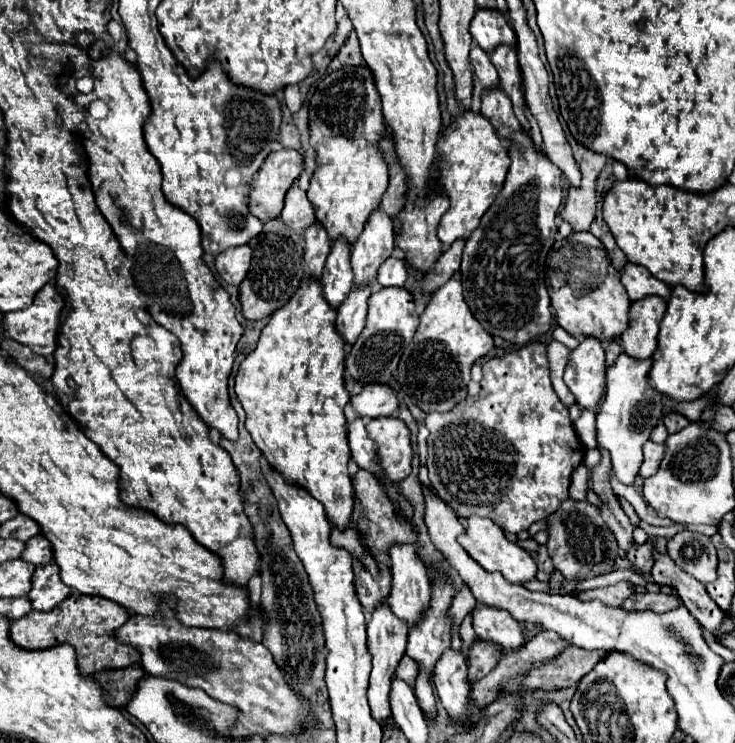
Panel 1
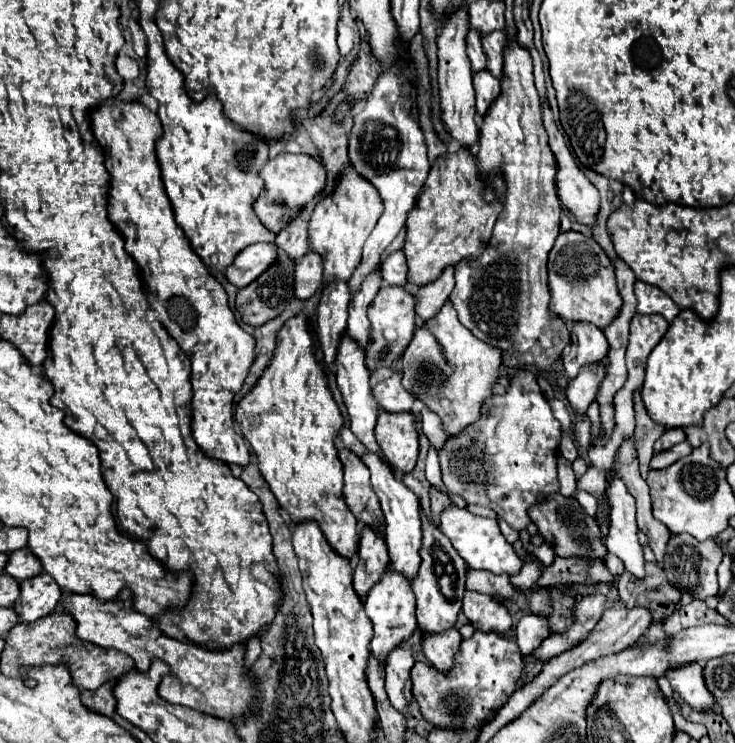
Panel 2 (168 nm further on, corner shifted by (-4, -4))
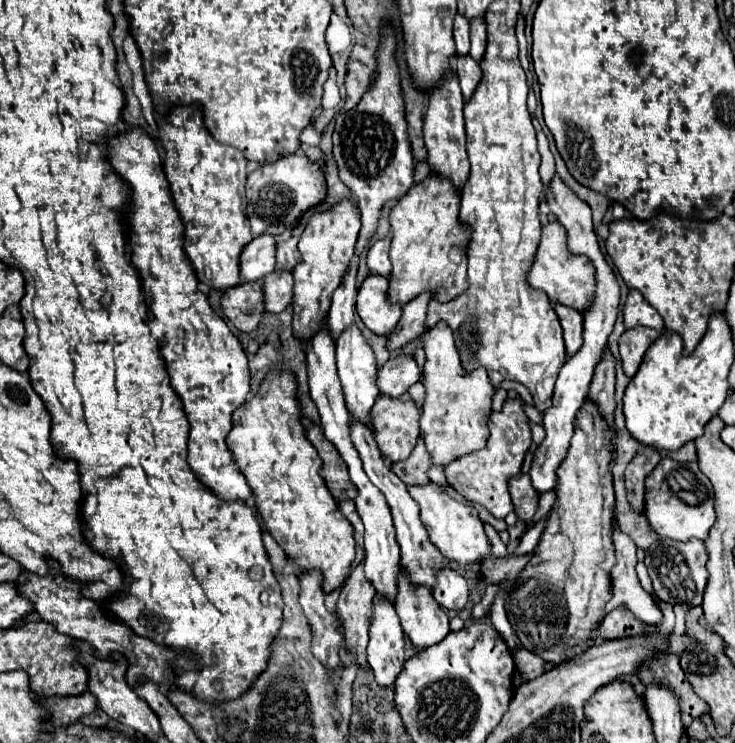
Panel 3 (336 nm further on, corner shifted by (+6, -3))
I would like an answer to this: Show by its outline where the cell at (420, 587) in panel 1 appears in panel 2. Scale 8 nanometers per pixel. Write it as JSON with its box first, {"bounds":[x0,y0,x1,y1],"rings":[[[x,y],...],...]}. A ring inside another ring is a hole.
{"bounds":[362,453,422,581],"rings":[[[364,453],[362,461],[370,469],[372,487],[380,499],[382,513],[386,519],[386,545],[388,545],[388,553],[390,553],[390,567],[412,581],[418,573],[418,563],[420,563],[418,551],[420,551],[420,539],[422,539],[418,497],[400,479],[396,479],[394,473],[376,455]]]}

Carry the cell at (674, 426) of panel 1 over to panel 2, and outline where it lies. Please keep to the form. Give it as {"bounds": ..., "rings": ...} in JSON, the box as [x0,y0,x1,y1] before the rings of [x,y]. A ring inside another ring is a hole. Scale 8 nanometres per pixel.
{"bounds":[654,429,686,453],"rings":[[[668,429],[668,431],[664,431],[662,437],[656,441],[654,451],[656,451],[656,453],[658,453],[658,451],[666,451],[666,449],[674,447],[676,443],[680,443],[680,441],[684,441],[684,439],[686,439],[686,435],[684,435],[682,429]]]}

